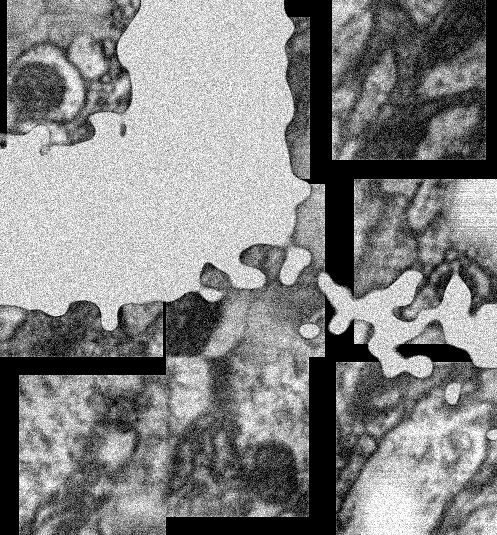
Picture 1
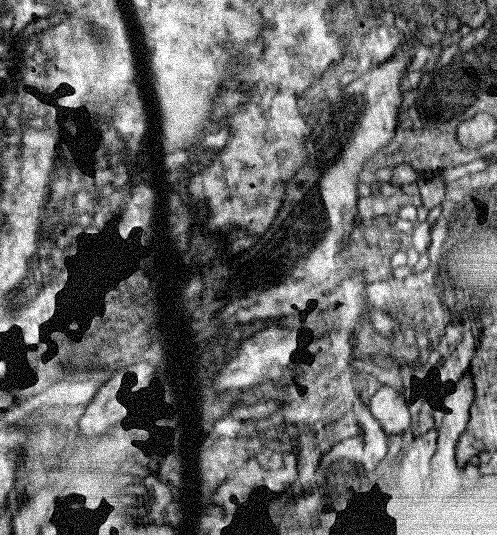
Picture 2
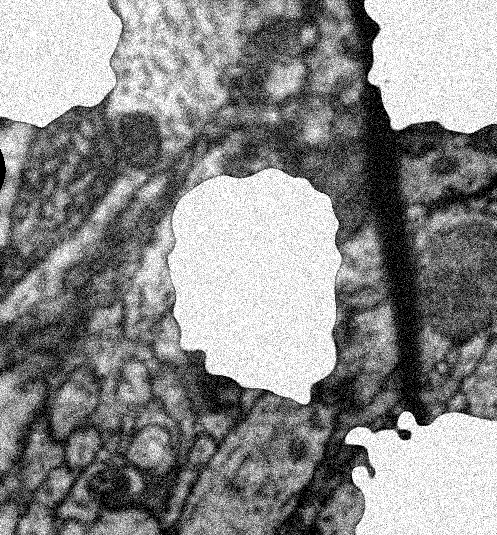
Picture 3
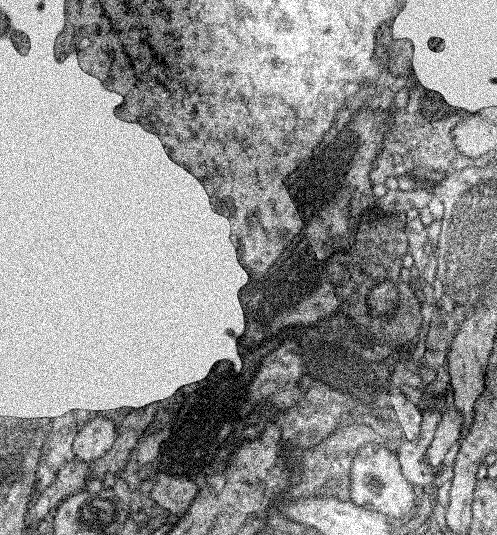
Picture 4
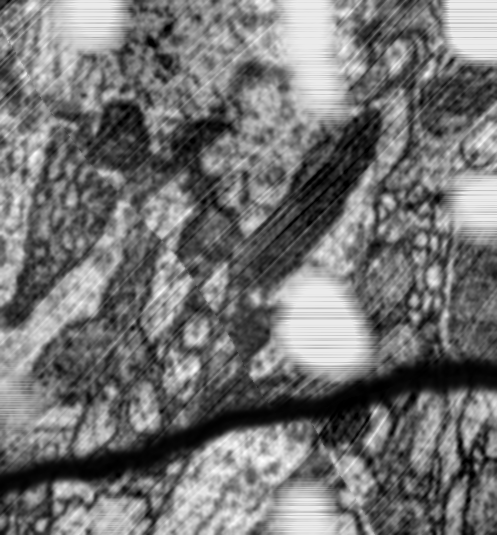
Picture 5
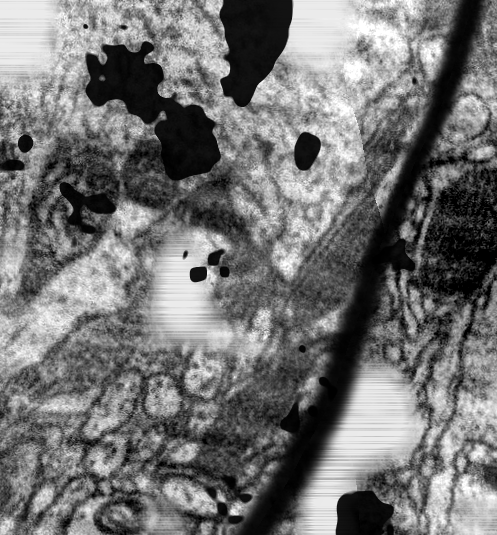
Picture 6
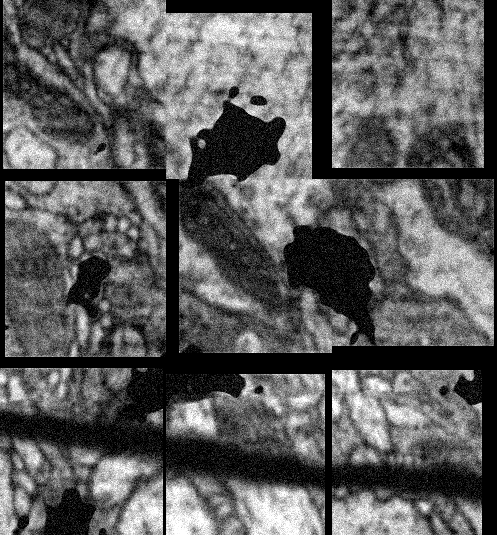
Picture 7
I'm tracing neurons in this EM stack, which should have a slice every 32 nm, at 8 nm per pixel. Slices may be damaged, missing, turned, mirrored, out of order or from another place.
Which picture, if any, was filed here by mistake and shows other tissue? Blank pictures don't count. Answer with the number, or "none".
none

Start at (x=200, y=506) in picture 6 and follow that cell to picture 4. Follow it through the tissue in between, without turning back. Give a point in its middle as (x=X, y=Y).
(x=174, y=495)

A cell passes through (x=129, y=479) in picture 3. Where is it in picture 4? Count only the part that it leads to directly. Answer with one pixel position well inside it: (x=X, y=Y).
(x=83, y=517)

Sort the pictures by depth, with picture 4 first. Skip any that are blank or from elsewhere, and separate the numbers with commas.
4, 7, 6, 5, 2, 1, 3

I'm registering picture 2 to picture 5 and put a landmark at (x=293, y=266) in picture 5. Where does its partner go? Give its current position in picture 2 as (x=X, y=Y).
(x=279, y=284)

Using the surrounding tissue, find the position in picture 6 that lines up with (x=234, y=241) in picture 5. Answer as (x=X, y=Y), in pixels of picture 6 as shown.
(x=276, y=278)

